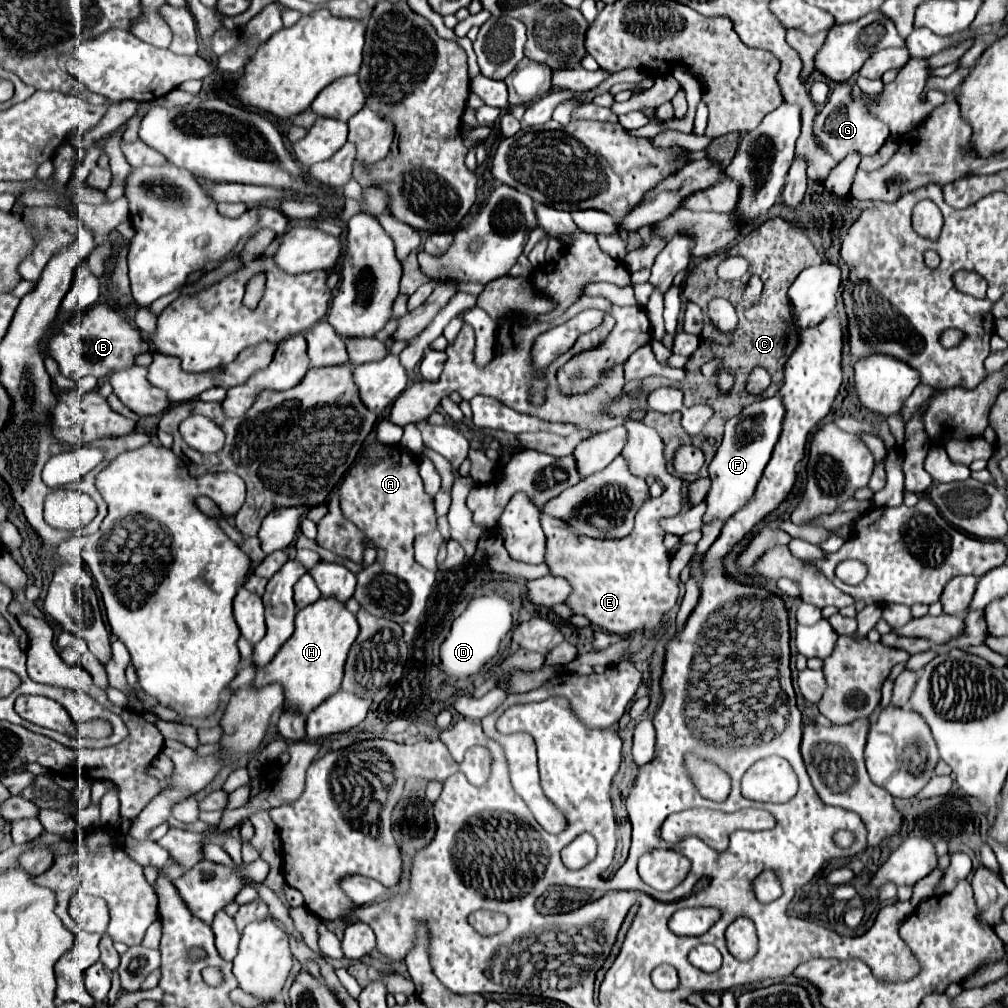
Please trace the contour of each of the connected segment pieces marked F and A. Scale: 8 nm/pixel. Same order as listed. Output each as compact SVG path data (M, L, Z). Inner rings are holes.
M780 396L764 398L760 402L754 402L742 410L740 416L734 416L726 424L724 440L710 462L710 480L712 488L706 496L708 510L704 514L704 522L710 522L714 518L728 520L730 514L734 514L738 508L742 508L754 494L754 488L772 456L772 450L780 438L782 424L784 424L786 408L780 400Z
M398 446L398 452L394 452L390 460L382 460L382 464L366 465L362 453L340 483L340 506L344 516L382 548L378 552L378 560L358 574L354 594L360 606L372 616L406 624L416 622L424 612L436 576L414 560L412 542L414 536L436 528L432 504L432 496L428 496L422 488L418 458L408 454L402 446Z

